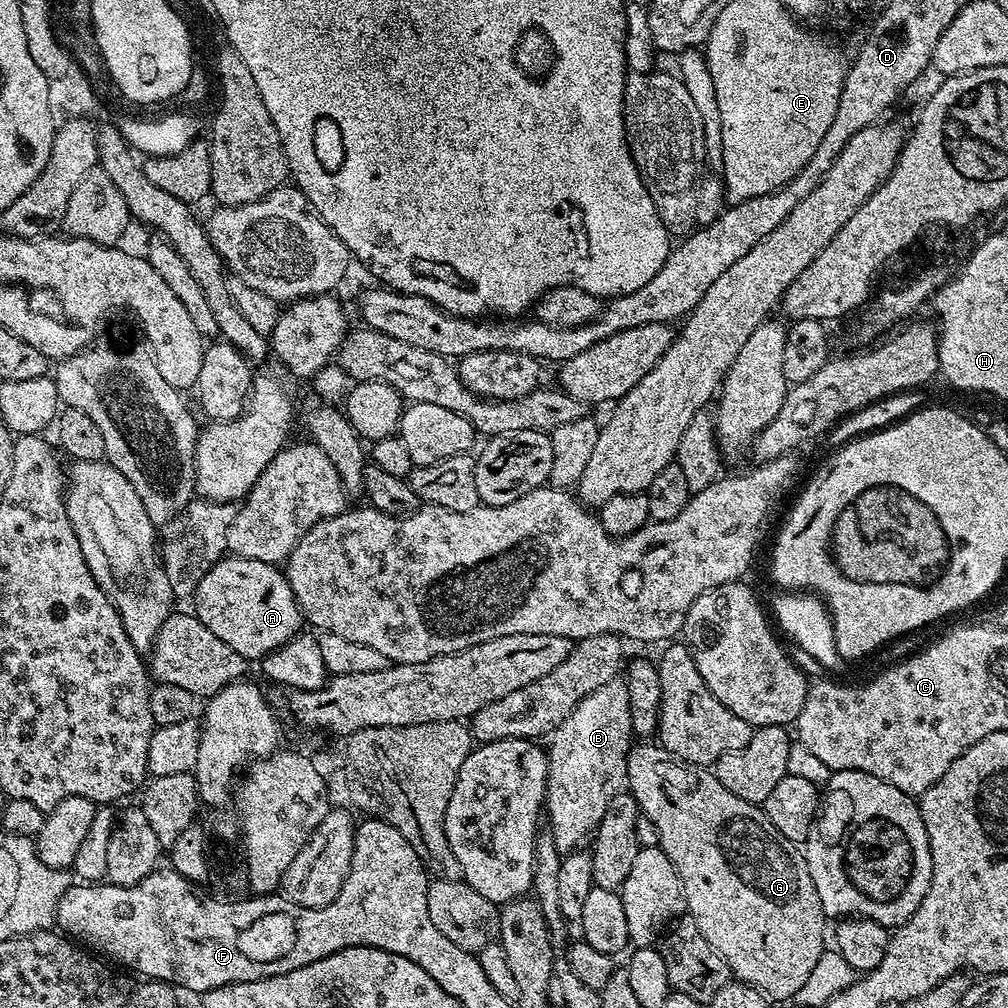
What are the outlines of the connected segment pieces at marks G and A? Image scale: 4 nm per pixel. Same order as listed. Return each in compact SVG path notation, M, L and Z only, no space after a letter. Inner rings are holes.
M656 742L633 743L628 751L626 788L638 802L642 815L658 826L659 848L670 858L678 874L684 891L684 907L687 915L694 918L698 930L702 930L702 938L722 954L735 979L754 986L769 1001L791 1001L826 951L826 917L801 845L782 838L761 805L730 794L730 790L718 782L715 771L685 764L669 756Z
M229 555L198 582L194 595L195 616L230 650L248 662L259 662L302 630L300 607L290 590L287 575L277 565Z

